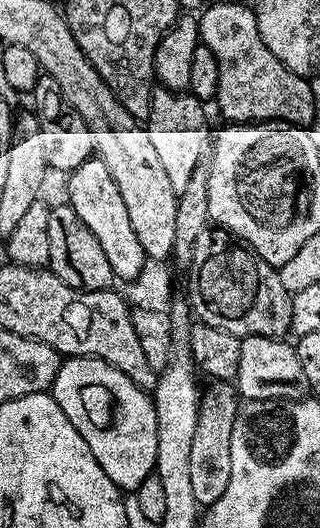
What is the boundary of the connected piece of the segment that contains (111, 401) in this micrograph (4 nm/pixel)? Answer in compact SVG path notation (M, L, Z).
M68 357L60 364L50 394L58 401L62 413L66 413L70 425L74 425L78 433L82 433L86 445L90 445L90 449L96 454L98 465L102 465L106 477L110 477L110 481L114 481L117 487L128 493L135 492L142 481L153 474L158 453L158 433L152 396L147 390L140 388L130 377L126 377L126 374L104 359Z

